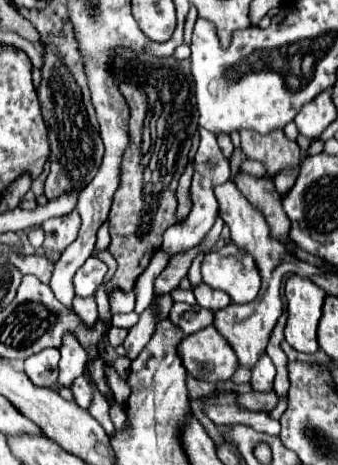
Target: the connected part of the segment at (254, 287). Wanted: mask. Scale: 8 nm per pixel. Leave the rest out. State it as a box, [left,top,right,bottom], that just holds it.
[201,243,261,303]

